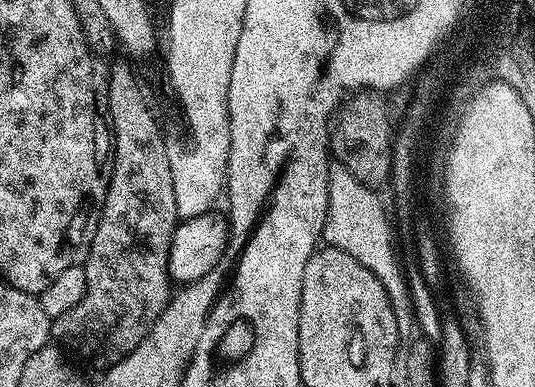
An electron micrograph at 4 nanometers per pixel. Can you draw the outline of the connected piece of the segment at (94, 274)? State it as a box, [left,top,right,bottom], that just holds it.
[51,64,181,366]

